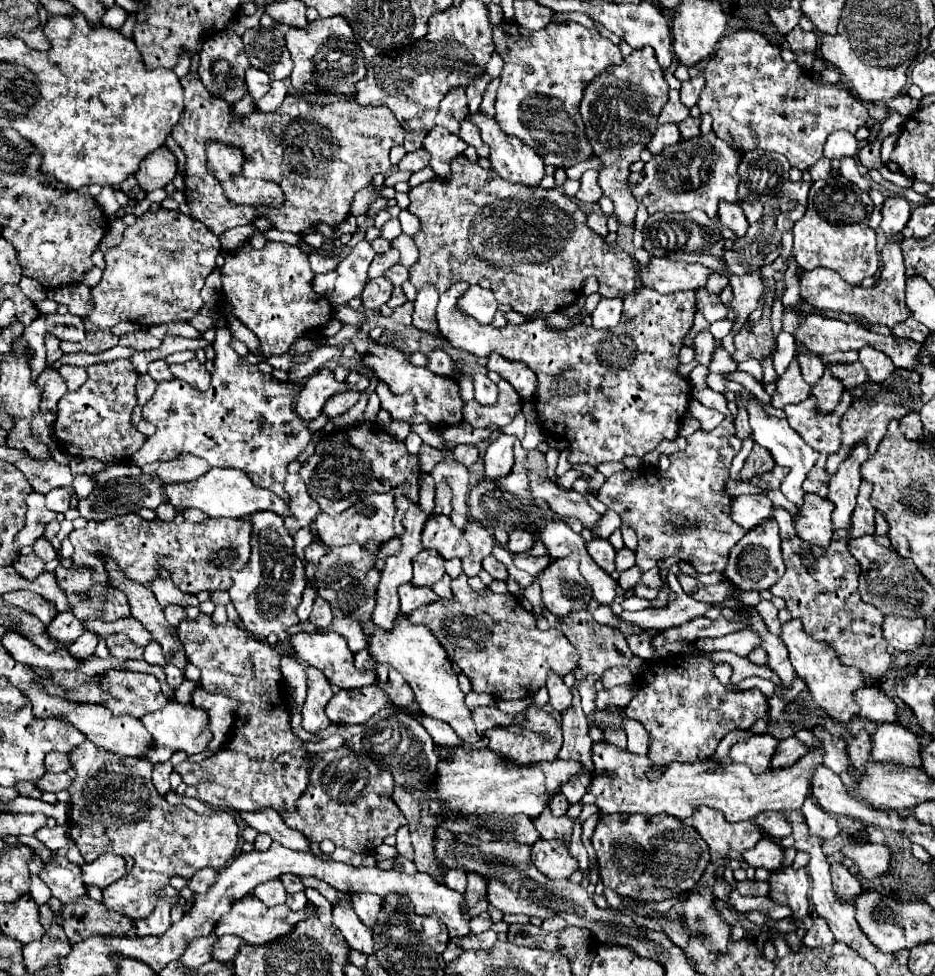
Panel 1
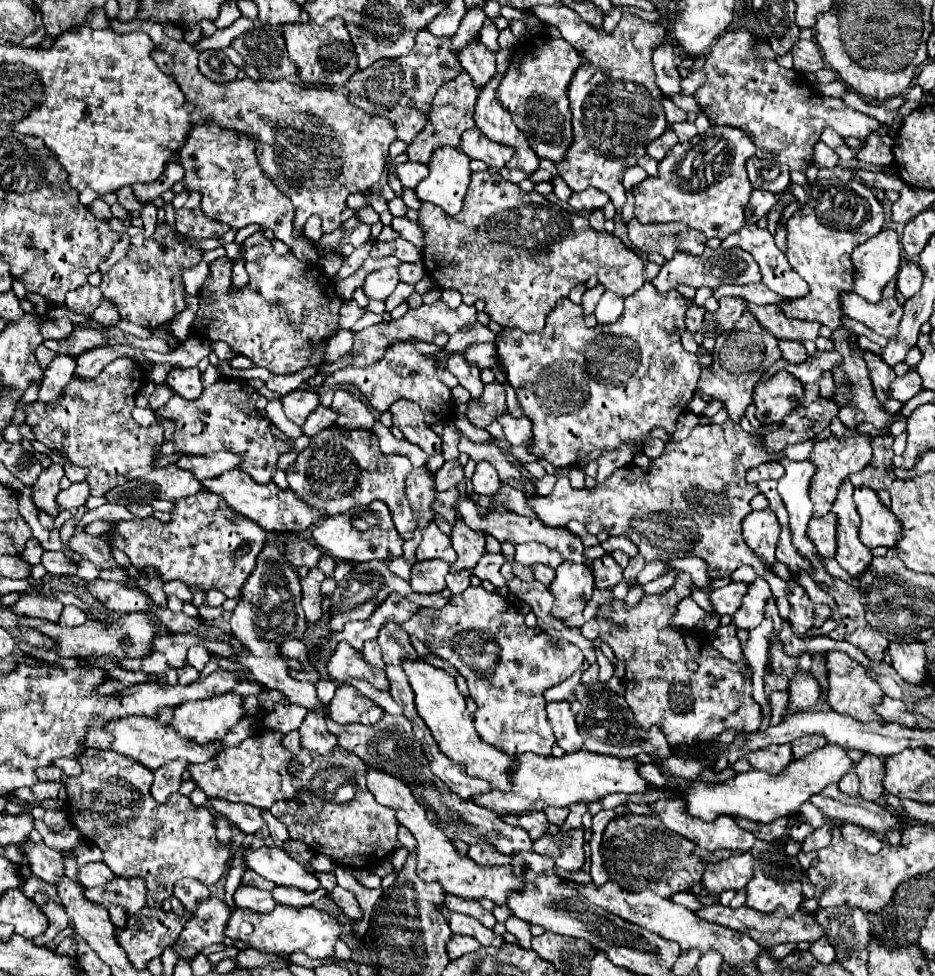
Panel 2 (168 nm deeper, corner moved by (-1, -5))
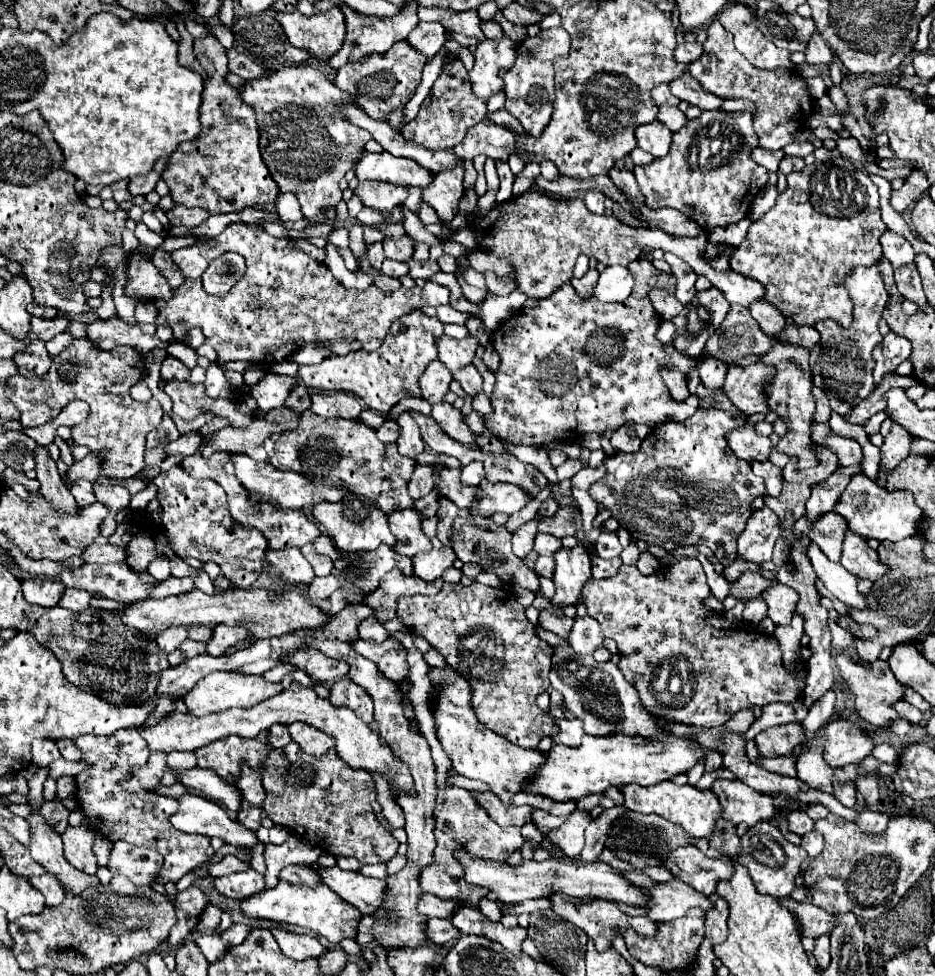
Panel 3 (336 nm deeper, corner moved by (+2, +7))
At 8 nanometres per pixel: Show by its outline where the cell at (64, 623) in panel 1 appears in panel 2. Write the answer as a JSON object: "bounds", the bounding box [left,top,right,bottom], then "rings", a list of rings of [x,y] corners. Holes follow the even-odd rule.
{"bounds":[58,606,88,628],"rings":[[[64,606],[58,624],[72,628],[72,626],[82,626],[86,620],[88,620],[88,616],[80,608],[76,608],[76,606]]]}

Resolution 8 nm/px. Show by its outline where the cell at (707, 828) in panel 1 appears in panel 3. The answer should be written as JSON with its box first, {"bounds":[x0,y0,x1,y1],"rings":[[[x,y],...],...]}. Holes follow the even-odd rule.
{"bounds":[621,780,723,838],"rings":[[[669,780],[655,786],[625,786],[621,788],[625,794],[625,808],[643,812],[643,814],[659,814],[669,822],[679,824],[691,838],[711,838],[717,826],[717,820],[723,818],[723,806],[715,798],[713,790],[697,790],[695,786],[677,786]]]}

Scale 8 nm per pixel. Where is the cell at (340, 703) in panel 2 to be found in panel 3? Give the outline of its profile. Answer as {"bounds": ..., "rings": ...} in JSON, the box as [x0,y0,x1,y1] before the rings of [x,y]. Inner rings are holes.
{"bounds":[329,678,373,724],"rings":[[[341,678],[331,686],[329,702],[333,706],[345,706],[353,710],[365,724],[373,722],[373,702],[369,694],[349,678]]]}

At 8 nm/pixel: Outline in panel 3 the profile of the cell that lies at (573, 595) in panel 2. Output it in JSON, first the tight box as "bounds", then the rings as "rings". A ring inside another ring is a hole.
{"bounds":[553,546,591,608],"rings":[[[583,546],[561,548],[555,554],[555,596],[553,606],[565,608],[579,600],[579,594],[591,578],[591,554]]]}

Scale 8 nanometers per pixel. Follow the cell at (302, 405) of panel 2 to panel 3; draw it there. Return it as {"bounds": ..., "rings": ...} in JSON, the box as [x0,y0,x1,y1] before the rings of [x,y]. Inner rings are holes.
{"bounds":[251,372,297,412],"rings":[[[267,372],[265,378],[253,386],[251,396],[257,400],[259,410],[269,412],[273,408],[285,408],[285,402],[295,388],[297,388],[297,378]]]}

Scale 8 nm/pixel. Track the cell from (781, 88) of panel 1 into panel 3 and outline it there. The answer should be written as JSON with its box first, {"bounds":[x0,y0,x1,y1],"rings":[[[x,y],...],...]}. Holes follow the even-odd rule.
{"bounds":[689,18,815,150],"rings":[[[715,18],[707,30],[707,40],[703,44],[703,56],[697,62],[691,62],[689,72],[699,80],[699,84],[719,96],[719,98],[747,98],[755,102],[757,112],[753,116],[753,128],[759,136],[759,146],[765,150],[781,150],[793,142],[793,134],[807,124],[807,118],[815,110],[815,98],[809,92],[809,86],[803,76],[789,68],[759,70],[743,58],[733,46],[731,32],[721,26]]]}

